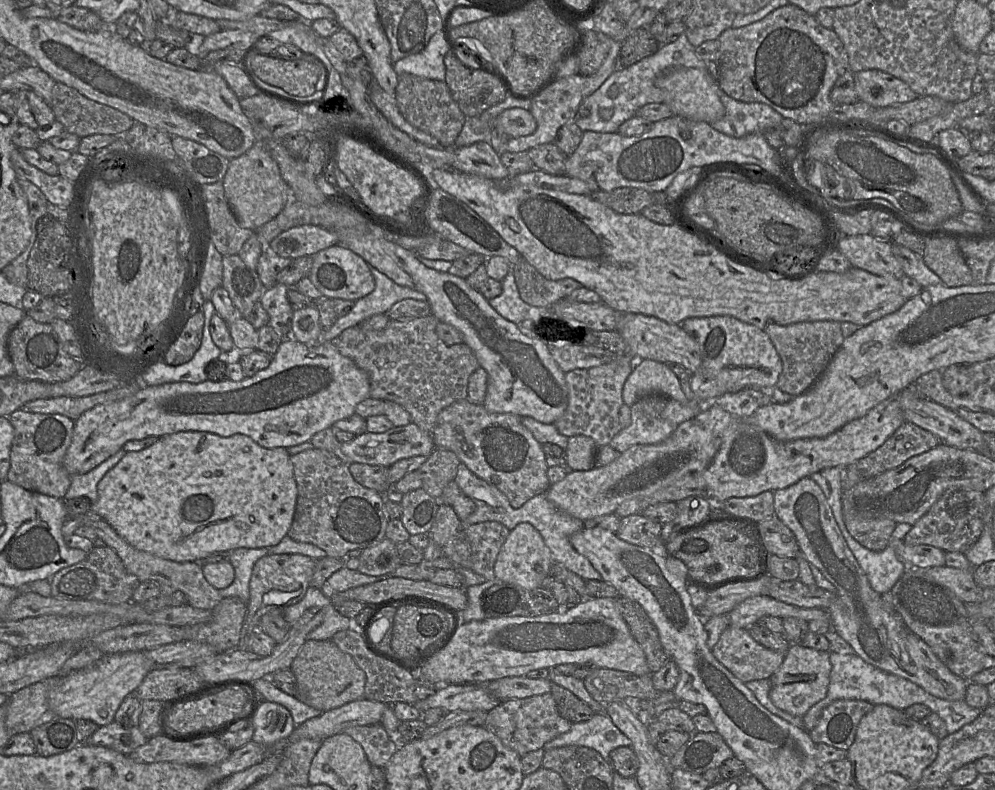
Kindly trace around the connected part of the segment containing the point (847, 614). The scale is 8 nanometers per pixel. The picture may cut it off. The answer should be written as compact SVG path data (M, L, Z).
M805 477L785 489L775 490L773 493L775 516L794 533L800 552L803 553L809 564L817 567L836 589L835 599L827 610L832 628L836 633L848 642L854 652L868 664L884 672L905 678L938 698L949 701L964 700L968 680L952 673L934 654L929 645L906 626L896 611L885 608L882 595L872 589L865 572L849 549L820 486L811 477Z

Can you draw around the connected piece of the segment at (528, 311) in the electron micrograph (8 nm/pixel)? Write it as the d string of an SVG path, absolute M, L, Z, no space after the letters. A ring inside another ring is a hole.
M510 264L508 273L502 281L502 293L497 297L488 300L488 302L503 318L515 323L516 325L520 324L526 317L531 316L535 309L544 309L544 308L533 308L532 306L528 305L521 299L518 288L515 283L514 265L512 264Z

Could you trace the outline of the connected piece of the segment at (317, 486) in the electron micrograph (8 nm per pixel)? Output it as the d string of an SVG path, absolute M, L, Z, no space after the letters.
M315 447L290 459L298 490L293 522L287 533L290 538L311 543L329 557L343 559L351 550L368 548L386 538L390 519L385 511L385 495L356 482L348 464Z

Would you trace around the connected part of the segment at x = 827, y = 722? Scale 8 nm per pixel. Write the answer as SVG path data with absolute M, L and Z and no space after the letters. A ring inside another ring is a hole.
M837 700L822 712L816 726L809 732L815 744L824 743L839 749L848 750L853 744L860 720L874 705L862 700Z

